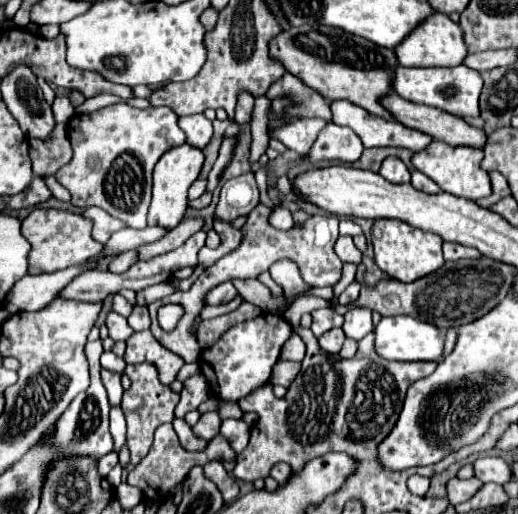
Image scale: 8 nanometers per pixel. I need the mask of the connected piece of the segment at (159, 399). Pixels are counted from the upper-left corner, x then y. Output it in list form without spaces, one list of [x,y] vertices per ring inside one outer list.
[[[143,362],[143,364],[137,364],[137,366],[129,364],[125,368],[125,374],[131,378],[131,388],[123,392],[121,406],[123,406],[125,418],[127,418],[127,446],[131,450],[131,462],[135,466],[149,452],[149,448],[153,444],[155,428],[159,424],[173,422],[173,410],[175,410],[175,406],[179,402],[179,396],[175,392],[171,392],[169,386],[163,386],[159,382],[155,366],[151,366],[149,362]]]

